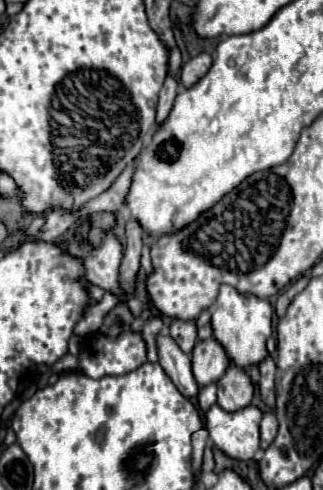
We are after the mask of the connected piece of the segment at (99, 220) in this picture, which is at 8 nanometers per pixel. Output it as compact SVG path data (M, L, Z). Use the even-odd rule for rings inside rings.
M98 213L88 223L90 223L88 237L90 237L90 241L94 241L94 245L98 245L98 237L102 237L102 231L104 229L112 229L114 217L110 213Z

